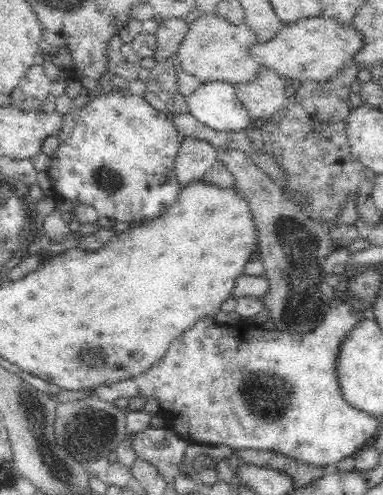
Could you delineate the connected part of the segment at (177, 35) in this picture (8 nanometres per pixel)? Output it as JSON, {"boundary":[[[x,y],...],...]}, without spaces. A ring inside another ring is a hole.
{"boundary":[[[167,18],[158,24],[158,29],[154,32],[156,36],[156,49],[152,58],[158,63],[171,58],[177,53],[179,43],[185,38],[189,23],[184,18]]]}

